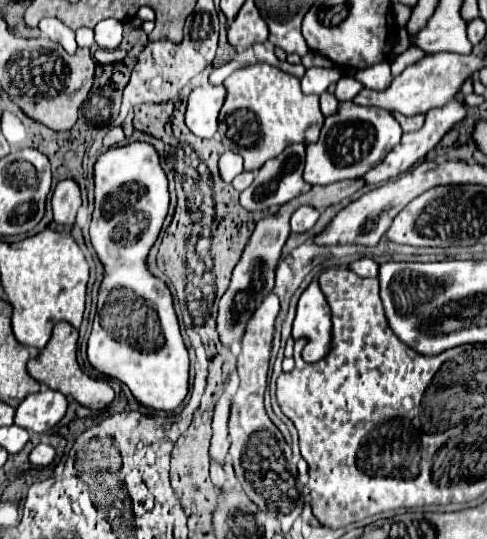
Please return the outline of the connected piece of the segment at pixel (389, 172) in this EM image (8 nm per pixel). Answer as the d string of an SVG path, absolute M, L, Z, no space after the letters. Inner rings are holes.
M452 100L452 104L446 104L446 106L440 108L440 110L428 112L428 114L426 114L424 128L418 130L418 132L404 134L402 140L400 140L400 144L394 146L394 150L386 156L386 160L382 160L382 164L374 166L370 172L366 172L366 174L362 176L364 184L370 186L370 188L372 188L372 186L380 186L382 182L386 182L386 180L390 180L390 178L396 178L396 176L400 176L402 172L406 172L414 162L418 162L420 158L424 158L424 156L442 140L442 136L444 136L456 122L460 122L464 116L466 116L466 106L464 106L460 100Z

